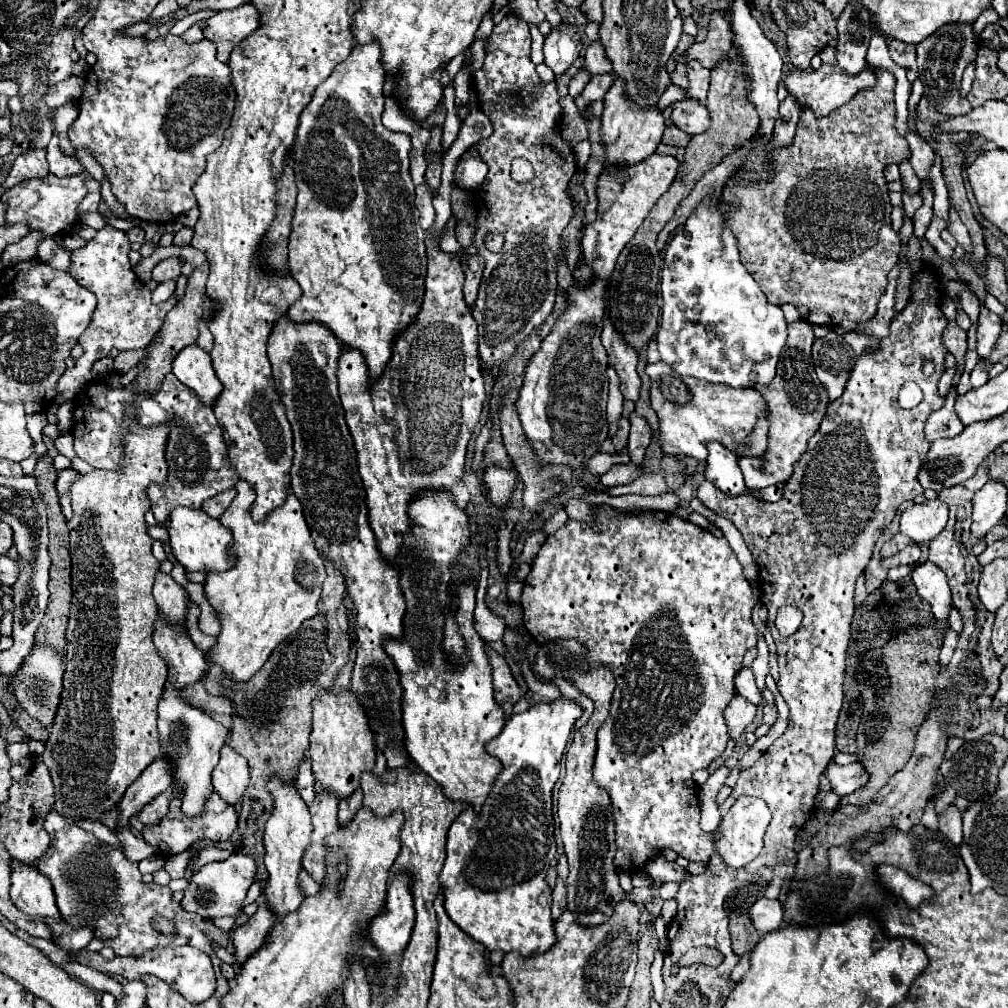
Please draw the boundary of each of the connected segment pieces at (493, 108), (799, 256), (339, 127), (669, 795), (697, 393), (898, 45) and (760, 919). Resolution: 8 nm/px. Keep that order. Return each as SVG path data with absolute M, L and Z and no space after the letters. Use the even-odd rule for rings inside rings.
M505 16L495 28L489 38L487 56L483 68L473 72L473 84L477 90L477 100L481 110L493 122L493 134L485 140L477 142L477 150L489 166L487 182L483 184L481 198L485 200L485 210L477 216L477 236L475 246L479 254L485 258L487 266L483 272L483 280L479 286L479 296L473 304L473 316L479 324L479 356L483 370L493 386L497 386L505 374L505 362L515 354L523 340L527 340L553 312L555 296L557 296L557 264L561 262L559 240L563 228L573 218L571 198L569 198L569 180L575 174L575 156L569 144L563 142L559 130L561 106L557 96L557 84L549 82L539 96L533 96L533 90L541 84L535 64L529 60L531 50L531 34L529 26L523 20L515 20L515 16ZM523 156L533 164L535 178L529 182L515 182L511 178L511 162L513 158ZM489 232L499 232L505 238L505 244L499 252L489 252L485 246L485 238Z
M877 70L879 72L879 84L875 84L873 88L859 92L845 108L837 108L835 112L831 112L829 116L817 118L815 112L807 106L803 106L801 112L801 120L797 124L797 132L793 138L793 144L789 146L779 146L773 150L771 162L773 164L773 178L771 180L755 180L755 182L747 182L741 184L741 180L731 180L725 190L723 190L723 202L727 204L727 224L731 228L731 232L737 238L737 248L741 254L741 262L743 266L749 270L749 274L759 282L761 290L765 292L767 300L771 304L783 304L789 302L793 306L797 306L799 314L803 320L811 322L811 324L825 324L825 326L837 326L843 320L851 320L851 322L865 322L869 318L875 316L877 312L877 302L883 296L885 288L887 288L887 274L889 270L897 264L899 258L899 234L893 232L891 228L891 202L889 202L889 190L887 180L883 176L883 170L887 164L891 162L901 162L905 158L909 158L909 146L907 140L897 132L895 128L895 102L893 102L893 88L895 88L895 76L889 74L887 70Z
M367 44L363 48L353 48L351 56L347 56L347 60L343 64L339 64L339 68L335 68L335 72L331 72L331 76L315 90L311 104L303 110L301 120L299 120L299 130L297 130L297 140L293 144L293 170L295 170L295 178L297 178L297 202L295 202L295 212L293 212L293 220L291 220L291 236L289 236L289 272L291 276L299 282L303 294L301 298L289 308L289 318L295 322L311 322L317 320L321 324L327 324L331 328L331 332L347 346L359 348L367 360L367 366L371 370L371 376L379 376L379 372L383 372L387 360L391 358L391 340L395 340L395 332L399 332L399 328L405 328L407 324L411 324L411 316L415 316L415 312L419 312L419 304L423 300L423 282L425 282L425 264L427 264L427 256L425 256L425 232L419 224L419 212L415 206L415 186L411 182L409 176L409 148L411 148L411 138L403 132L393 132L387 130L381 124L381 114L383 114L383 106L385 106L385 96L383 96L383 68L379 68L379 48L375 48L375 44Z
M599 506L595 508L597 512L597 526L587 526L577 520L567 520L565 526L561 526L555 534L551 534L545 544L541 546L539 554L535 556L531 564L531 572L525 578L525 588L521 596L521 604L525 610L525 630L539 642L547 640L557 640L557 638L577 638L579 642L587 644L591 656L589 656L589 666L597 664L607 664L611 666L617 688L613 692L613 702L609 710L609 718L605 724L597 730L597 754L595 754L595 766L593 766L593 780L605 788L611 796L611 806L613 806L613 820L615 820L615 842L617 842L617 854L615 854L615 866L623 872L629 870L639 870L643 868L649 860L661 854L661 850L671 848L679 852L679 856L691 860L691 862L707 862L713 854L719 854L727 866L741 868L755 860L763 848L763 834L765 828L771 820L771 812L763 800L753 798L753 796L741 796L737 802L731 806L727 816L721 820L719 828L715 832L703 832L699 828L699 786L693 780L693 772L699 768L707 768L709 762L713 762L717 756L723 754L729 734L727 726L723 720L723 710L735 696L735 676L741 670L741 660L743 654L757 644L757 628L751 620L751 610L755 606L755 596L751 592L749 580L743 576L743 568L729 546L725 536L713 536L709 530L703 530L697 524L691 524L689 520L675 518L673 514L663 514L659 518L659 512L643 512L643 514L629 514L629 516L615 516L609 506Z
M663 362L649 364L647 374L651 376L651 408L659 416L661 448L665 450L665 454L691 456L697 462L705 464L709 456L709 442L719 442L725 448L737 450L741 454L747 448L739 444L751 436L761 416L769 416L763 396L753 388L737 390L723 384L703 384L701 380L691 380L675 374L671 366Z
M901 40L889 42L889 54L891 58L907 70L907 80L915 82L917 78L917 62L915 62L915 44L907 44Z
M761 898L753 904L753 908L749 910L749 916L759 932L763 932L763 934L773 932L783 922L783 904L779 900Z

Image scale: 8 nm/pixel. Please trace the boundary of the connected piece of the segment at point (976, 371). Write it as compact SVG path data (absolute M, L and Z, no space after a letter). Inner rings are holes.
M980 365L978 368L975 366L973 369L971 375L970 375L970 382L973 386L973 388L978 388L985 384L989 380L989 375L987 374L987 371L983 369L983 366Z

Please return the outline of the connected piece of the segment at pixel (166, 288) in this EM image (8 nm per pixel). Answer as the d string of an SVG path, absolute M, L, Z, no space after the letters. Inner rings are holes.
M159 284L155 290L153 290L153 304L163 304L167 302L175 292L175 284Z

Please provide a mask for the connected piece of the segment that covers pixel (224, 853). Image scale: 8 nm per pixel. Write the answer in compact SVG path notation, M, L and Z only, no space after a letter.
M205 846L203 850L199 850L199 854L197 854L197 858L189 864L189 870L191 870L191 874L195 874L195 872L199 872L205 864L209 864L209 862L217 862L217 860L227 860L229 858L229 850L221 850L221 848L217 848L217 846Z

